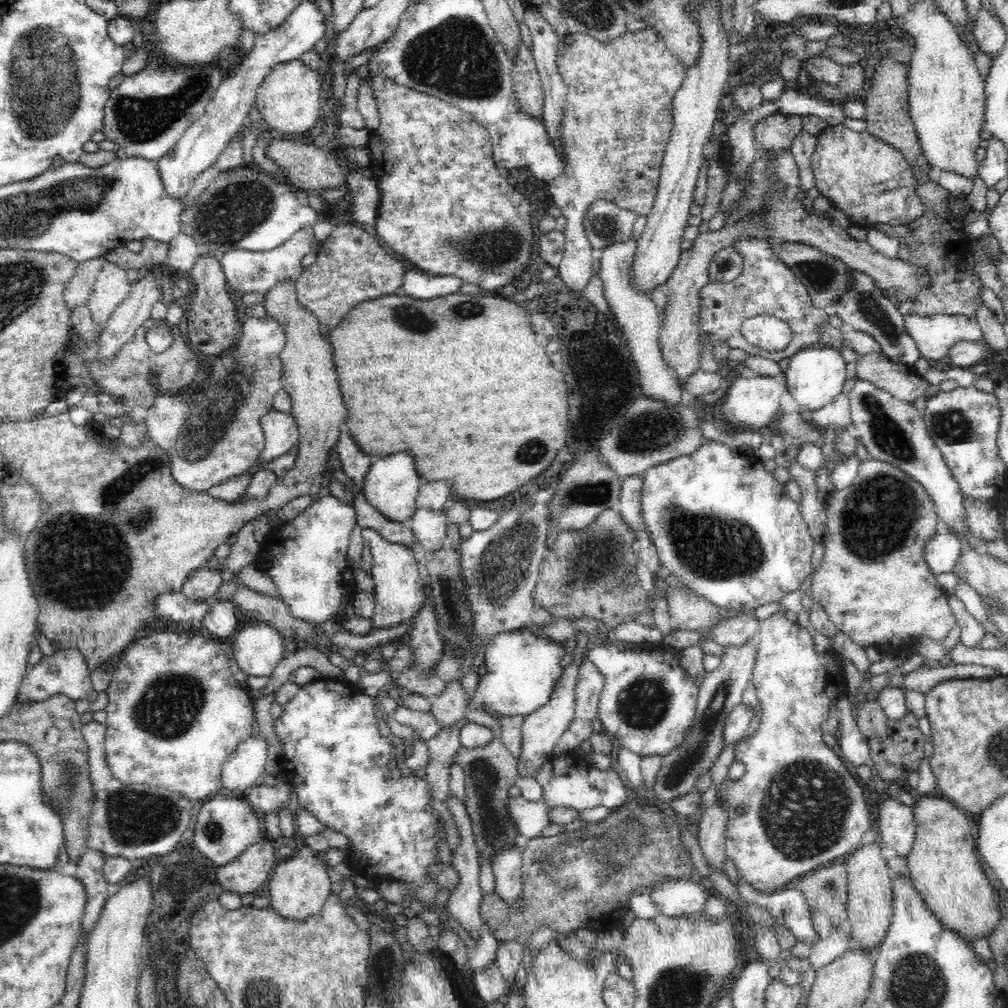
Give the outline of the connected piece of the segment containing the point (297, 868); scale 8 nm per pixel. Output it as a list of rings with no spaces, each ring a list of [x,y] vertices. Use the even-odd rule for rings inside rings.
[[[304,844],[292,857],[280,860],[275,865],[266,886],[270,891],[269,906],[284,918],[304,919],[318,914],[327,898],[337,889],[326,873],[325,863],[316,854],[317,851]]]

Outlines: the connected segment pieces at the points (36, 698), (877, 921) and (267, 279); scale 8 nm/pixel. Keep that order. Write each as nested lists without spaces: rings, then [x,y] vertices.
[[[58,648],[50,656],[43,655],[38,664],[29,666],[18,689],[17,701],[20,703],[42,702],[52,694],[63,694],[73,701],[86,699],[92,692],[91,672],[88,669],[84,655],[75,648]]]
[[[875,840],[862,848],[857,848],[843,861],[847,863],[847,877],[849,880],[846,917],[850,921],[851,939],[859,940],[862,949],[873,950],[886,936],[892,920],[892,871],[882,857],[879,840]]]
[[[304,226],[297,230],[282,246],[270,251],[251,251],[234,249],[225,252],[220,262],[230,288],[242,294],[260,292],[266,296],[282,280],[297,280],[305,269],[302,267],[302,258],[312,251],[312,243],[315,241],[312,226]]]

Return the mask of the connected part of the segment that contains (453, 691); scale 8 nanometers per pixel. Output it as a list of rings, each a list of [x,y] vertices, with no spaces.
[[[461,680],[446,682],[444,690],[432,699],[431,713],[435,716],[441,729],[459,724],[470,706],[470,694],[464,691]]]

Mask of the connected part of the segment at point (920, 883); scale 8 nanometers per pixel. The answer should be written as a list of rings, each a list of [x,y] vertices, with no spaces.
[[[928,794],[916,797],[913,815],[916,832],[907,856],[908,877],[946,930],[954,931],[969,944],[977,938],[987,938],[1001,919],[1000,901],[1004,894],[994,888],[980,866],[976,822],[950,801]]]

